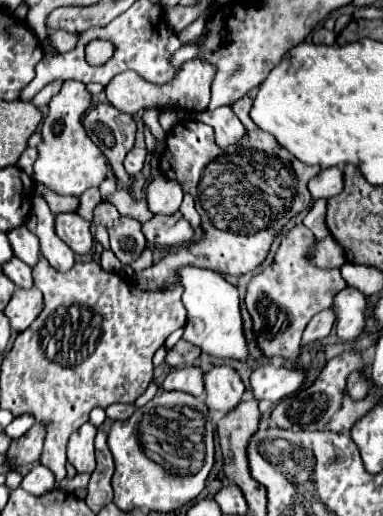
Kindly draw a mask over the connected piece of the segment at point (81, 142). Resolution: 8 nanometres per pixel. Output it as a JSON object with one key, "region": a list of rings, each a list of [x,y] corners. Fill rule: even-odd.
{"region":[[[69,79],[63,83],[63,89],[51,99],[49,113],[41,123],[43,141],[37,145],[37,161],[33,163],[35,179],[45,187],[53,189],[59,195],[75,195],[79,197],[91,187],[99,187],[109,173],[107,159],[97,149],[97,145],[87,137],[81,117],[91,107],[91,95],[87,93],[81,81]]]}

